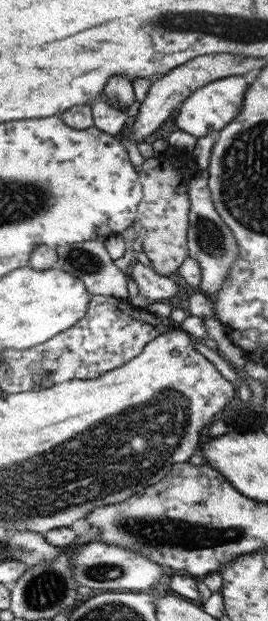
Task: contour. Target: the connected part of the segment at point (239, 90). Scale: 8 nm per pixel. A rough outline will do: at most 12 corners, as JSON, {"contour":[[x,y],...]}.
{"contour":[[243,75],[214,80],[179,106],[178,130],[215,136],[239,113]]}

